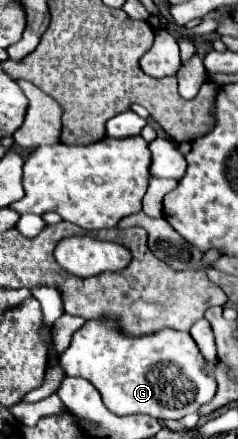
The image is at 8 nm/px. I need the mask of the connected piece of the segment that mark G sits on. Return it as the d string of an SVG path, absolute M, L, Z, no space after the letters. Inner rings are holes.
M114 318L88 320L72 336L70 348L60 356L60 366L64 368L66 376L90 380L102 394L106 408L118 416L148 414L158 420L180 420L186 414L196 412L202 404L208 404L216 394L216 380L208 372L208 360L194 344L194 338L188 332L178 332L172 328L162 328L144 336L130 336L122 332L120 322Z

